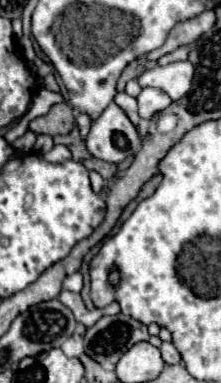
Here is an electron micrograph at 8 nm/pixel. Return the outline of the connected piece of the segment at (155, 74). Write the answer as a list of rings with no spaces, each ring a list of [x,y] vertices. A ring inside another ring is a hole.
[[[173,61],[165,67],[157,65],[155,69],[147,69],[139,77],[139,85],[157,87],[165,91],[173,101],[177,101],[191,89],[193,75],[195,75],[195,67],[191,61]]]

